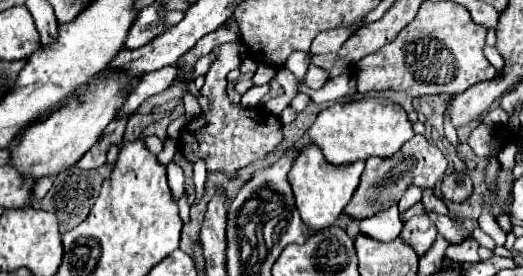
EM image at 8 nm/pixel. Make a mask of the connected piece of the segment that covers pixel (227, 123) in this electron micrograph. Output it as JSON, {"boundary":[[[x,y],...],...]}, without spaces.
{"boundary":[[[239,42],[223,44],[215,48],[219,52],[219,60],[213,62],[205,76],[205,86],[201,88],[201,96],[209,98],[209,110],[201,112],[199,116],[191,118],[179,136],[179,148],[185,160],[197,162],[205,160],[207,172],[223,172],[229,178],[237,176],[239,168],[245,168],[253,164],[255,160],[265,158],[269,152],[273,152],[281,140],[281,122],[277,116],[263,108],[245,108],[241,104],[233,104],[227,96],[227,72],[239,68]]]}

